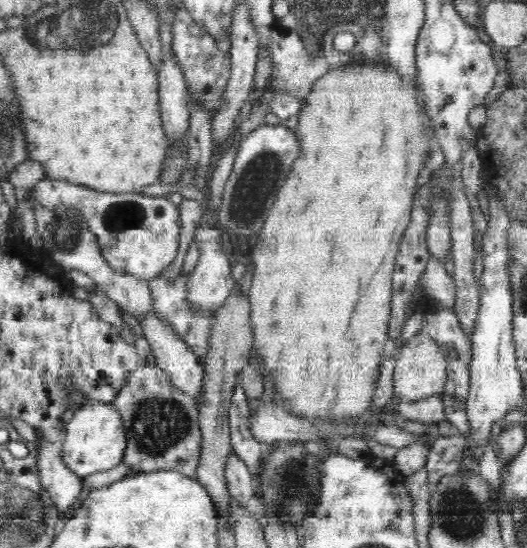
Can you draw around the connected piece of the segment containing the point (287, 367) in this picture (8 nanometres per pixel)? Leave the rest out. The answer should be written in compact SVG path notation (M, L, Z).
M366 60L366 62L358 62L358 64L340 64L338 67L332 67L323 74L321 77L315 79L314 84L311 86L310 94L302 100L303 106L299 111L298 125L295 130L295 136L298 139L299 144L299 156L295 159L293 166L291 167L290 174L287 175L286 181L282 184L282 188L278 192L276 202L272 205L272 208L267 214L266 222L262 231L258 234L258 239L255 247L253 248L249 260L252 263L252 284L250 284L249 300L251 305L251 320L250 326L252 326L253 334L253 346L252 351L258 355L258 361L262 361L264 369L270 372L272 376L273 386L279 389L280 394L284 395L284 398L289 401L290 409L286 411L296 415L298 417L304 417L304 419L320 419L325 421L337 421L344 417L361 417L362 415L368 415L370 411L370 404L372 402L372 395L376 388L376 382L380 374L380 367L383 358L385 357L386 350L390 347L390 339L387 333L388 321L390 320L390 303L392 302L392 273L395 265L395 256L399 251L399 244L401 243L403 233L406 231L408 224L411 220L411 212L413 209L413 201L416 200L418 189L416 187L416 181L420 176L420 170L425 167L425 162L429 158L430 148L436 145L437 137L436 131L432 131L429 121L428 107L425 106L425 98L422 97L421 83L418 82L416 76L412 76L410 79L406 79L404 75L396 69L396 67L390 66L388 63L378 62L376 60Z

